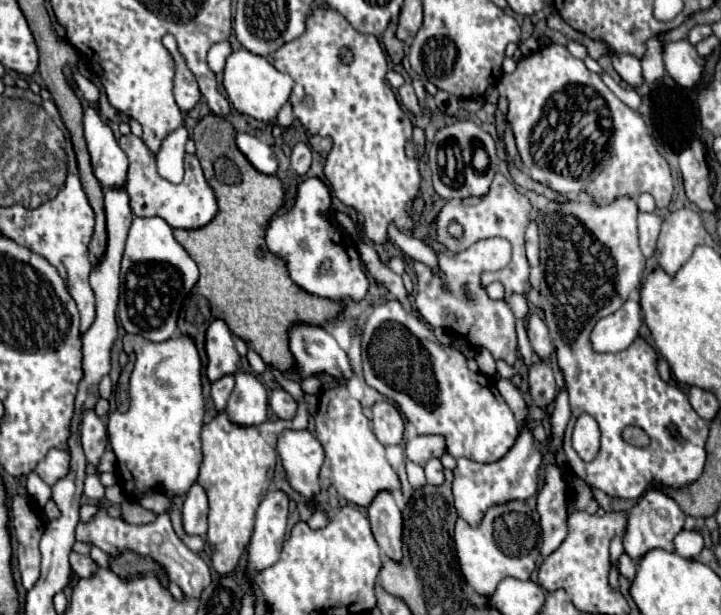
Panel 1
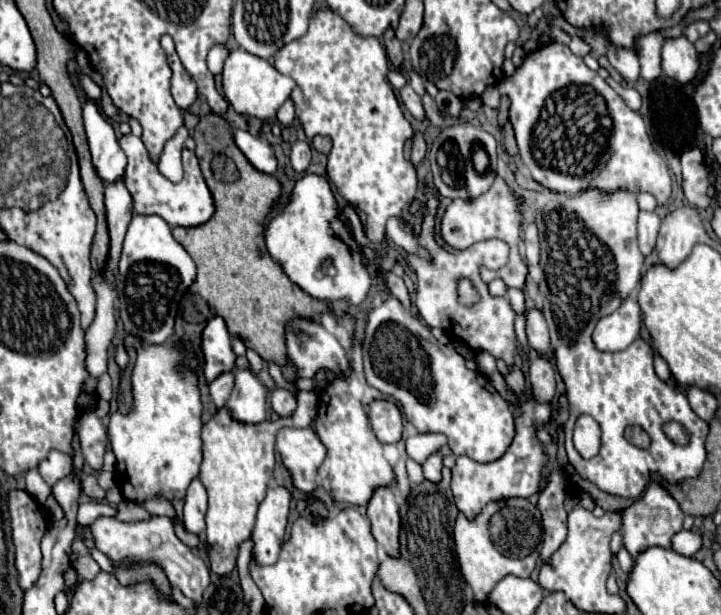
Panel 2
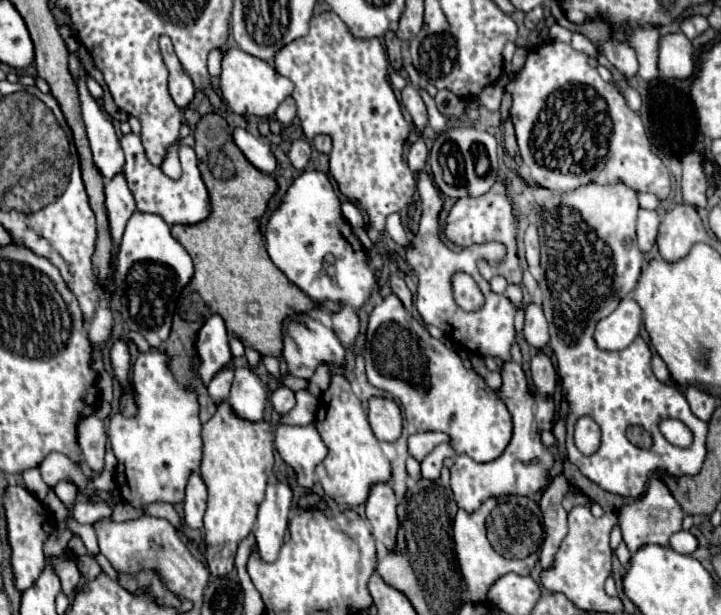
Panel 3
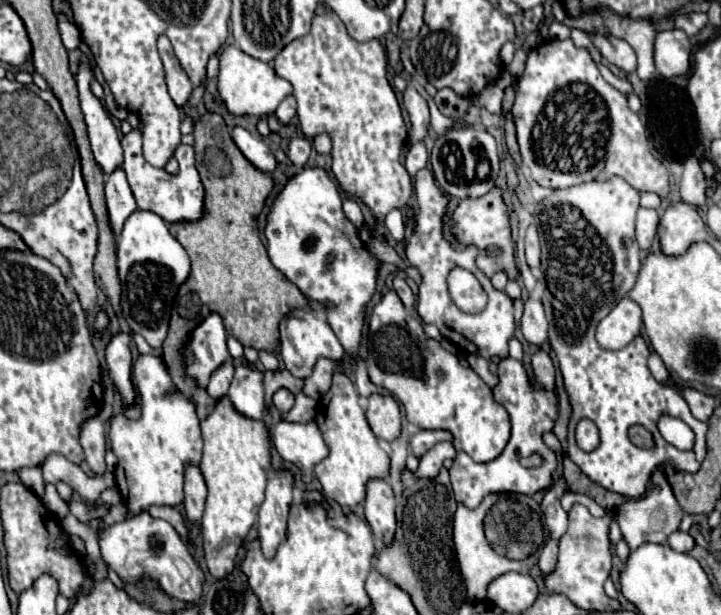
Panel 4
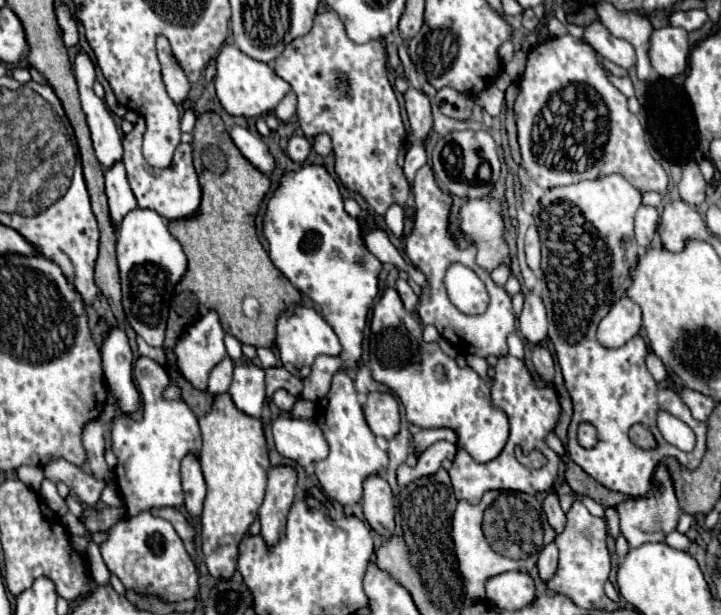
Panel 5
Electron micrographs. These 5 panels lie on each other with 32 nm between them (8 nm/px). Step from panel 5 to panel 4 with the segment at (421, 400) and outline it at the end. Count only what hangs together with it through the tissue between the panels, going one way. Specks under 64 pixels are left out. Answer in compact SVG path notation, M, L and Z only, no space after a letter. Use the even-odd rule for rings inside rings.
M394 290L382 296L380 304L370 314L370 336L368 336L368 358L366 358L370 380L384 386L392 396L398 396L406 408L406 420L426 430L448 430L454 434L454 448L464 450L476 462L494 460L510 438L508 412L494 402L490 386L472 368L462 368L458 358L446 352L436 340L426 340L422 322L408 318L408 312Z

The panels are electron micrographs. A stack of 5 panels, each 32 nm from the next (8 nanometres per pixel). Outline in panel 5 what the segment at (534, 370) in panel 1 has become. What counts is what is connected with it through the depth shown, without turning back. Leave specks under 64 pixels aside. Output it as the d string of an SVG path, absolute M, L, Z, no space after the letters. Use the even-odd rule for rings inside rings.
M544 344L534 346L534 350L532 350L532 362L534 362L538 374L540 374L544 380L552 382L552 378L554 378L554 358L552 358L550 350L548 350Z

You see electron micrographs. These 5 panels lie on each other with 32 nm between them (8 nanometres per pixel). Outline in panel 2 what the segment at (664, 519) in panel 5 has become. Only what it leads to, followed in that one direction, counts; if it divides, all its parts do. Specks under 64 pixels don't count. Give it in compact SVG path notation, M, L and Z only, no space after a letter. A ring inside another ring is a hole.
M652 482L632 506L622 510L624 546L632 556L636 556L640 548L648 548L648 546L670 548L670 538L682 530L682 520L684 520L684 512L676 504L676 500L658 482Z

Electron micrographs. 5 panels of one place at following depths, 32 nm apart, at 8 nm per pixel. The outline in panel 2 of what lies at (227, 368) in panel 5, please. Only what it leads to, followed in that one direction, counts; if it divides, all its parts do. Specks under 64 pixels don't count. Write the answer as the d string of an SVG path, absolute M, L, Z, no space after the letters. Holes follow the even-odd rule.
M222 372L214 382L210 382L210 396L218 408L226 404L232 384L234 384L234 372Z

